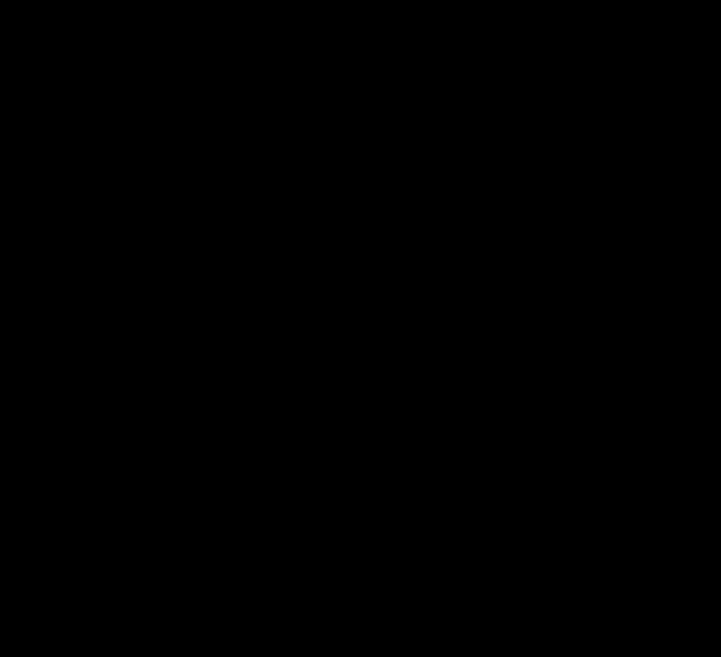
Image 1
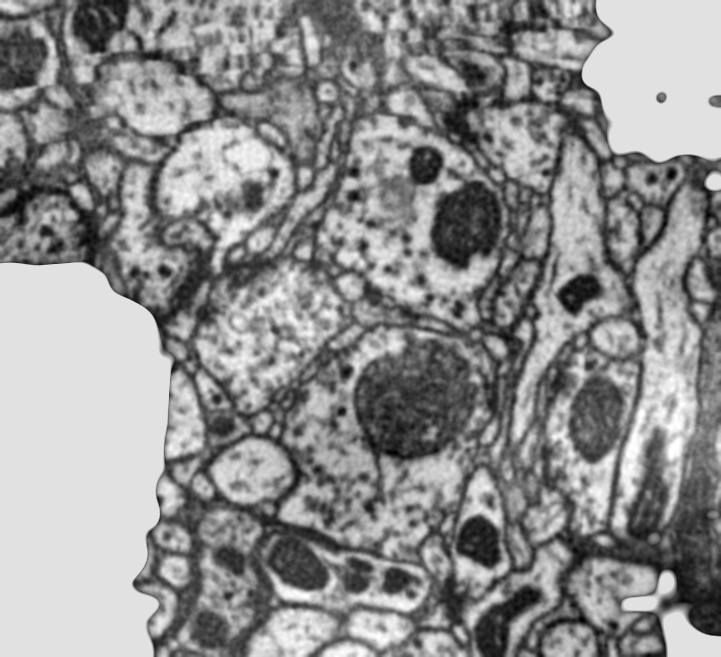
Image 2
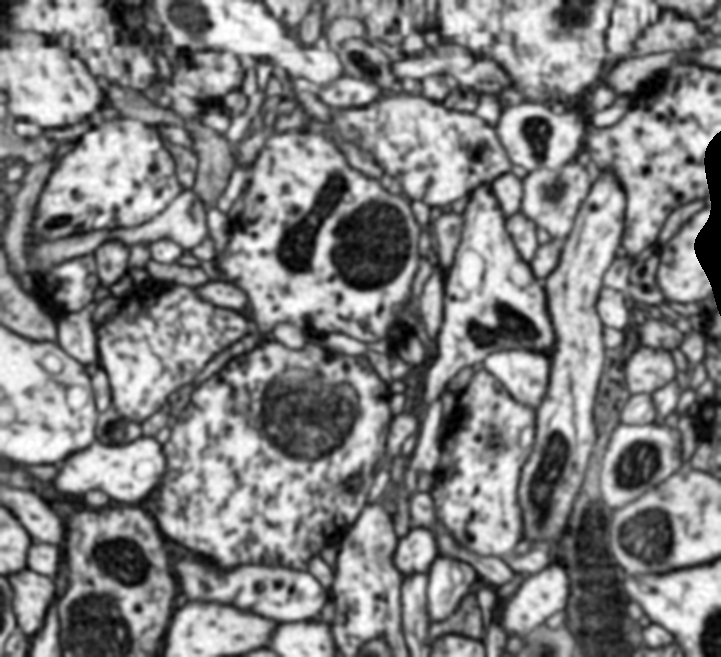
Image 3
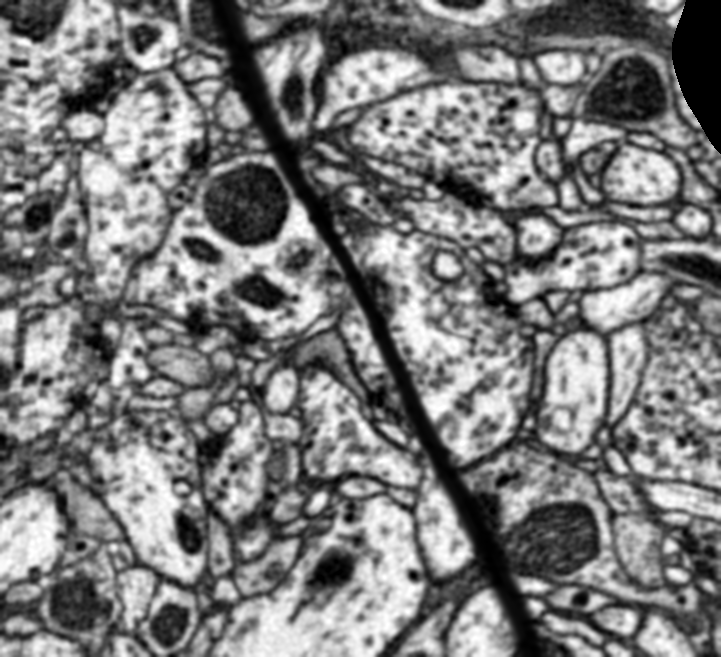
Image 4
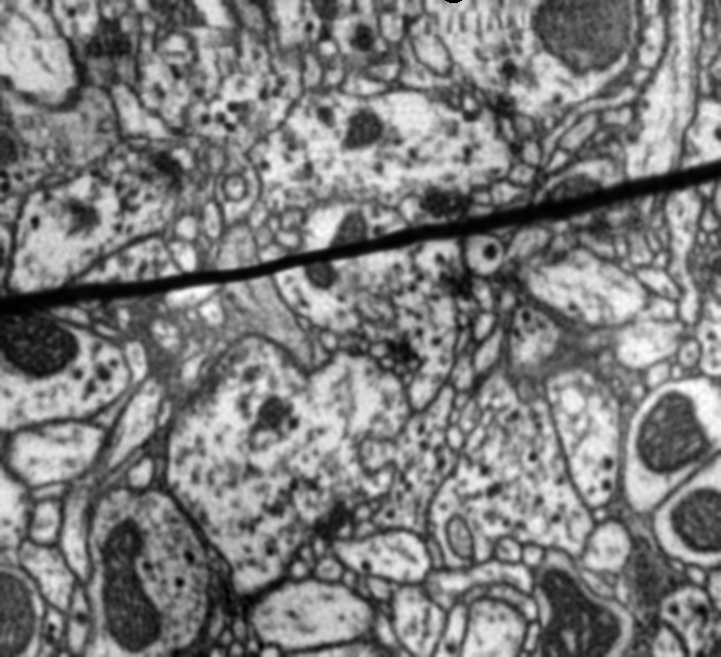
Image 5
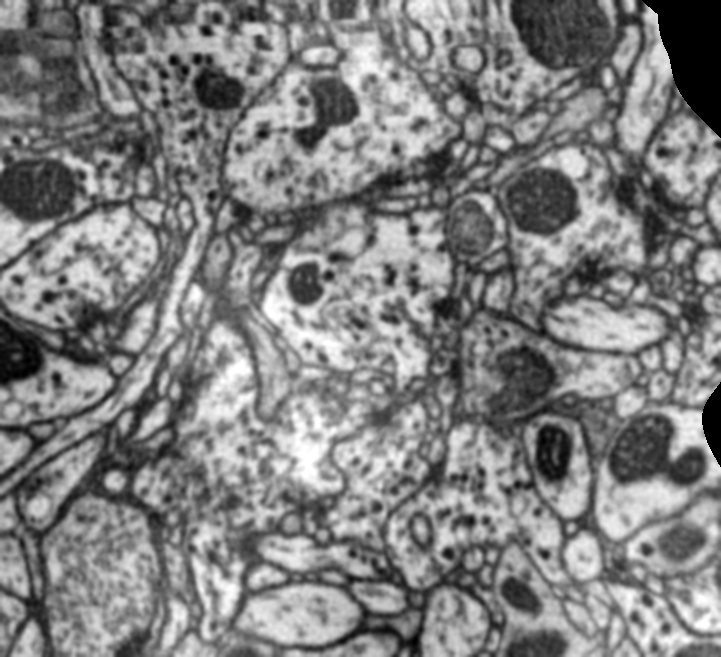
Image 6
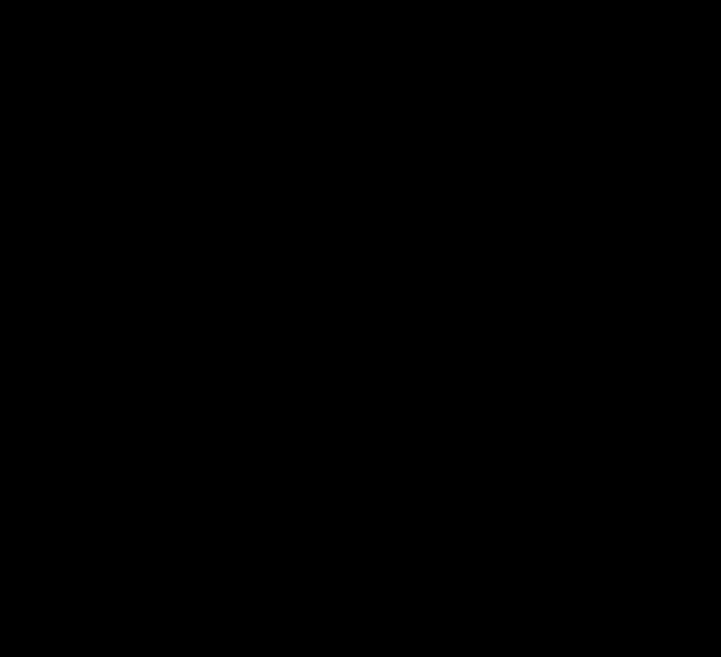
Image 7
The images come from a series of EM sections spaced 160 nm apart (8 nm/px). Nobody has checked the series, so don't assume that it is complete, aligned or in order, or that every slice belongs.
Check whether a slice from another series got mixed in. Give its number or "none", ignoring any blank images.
none

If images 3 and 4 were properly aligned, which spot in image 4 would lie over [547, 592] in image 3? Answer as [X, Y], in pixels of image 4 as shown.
[572, 79]

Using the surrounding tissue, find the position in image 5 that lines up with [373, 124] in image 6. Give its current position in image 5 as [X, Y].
[396, 143]

